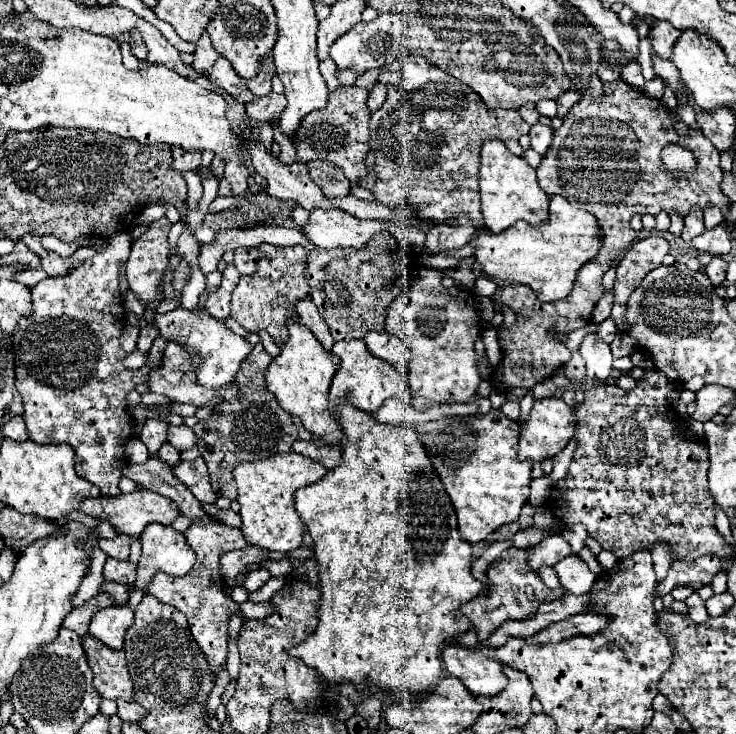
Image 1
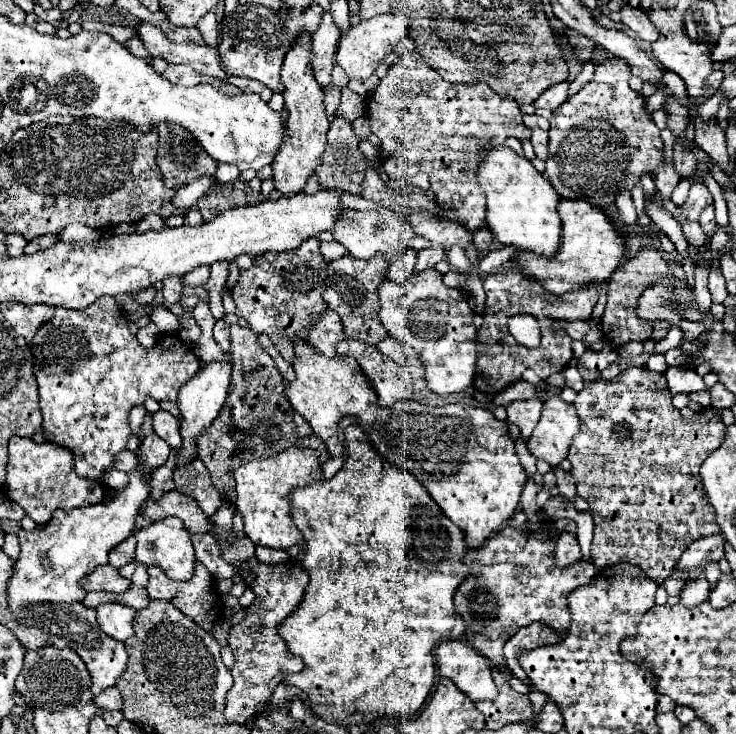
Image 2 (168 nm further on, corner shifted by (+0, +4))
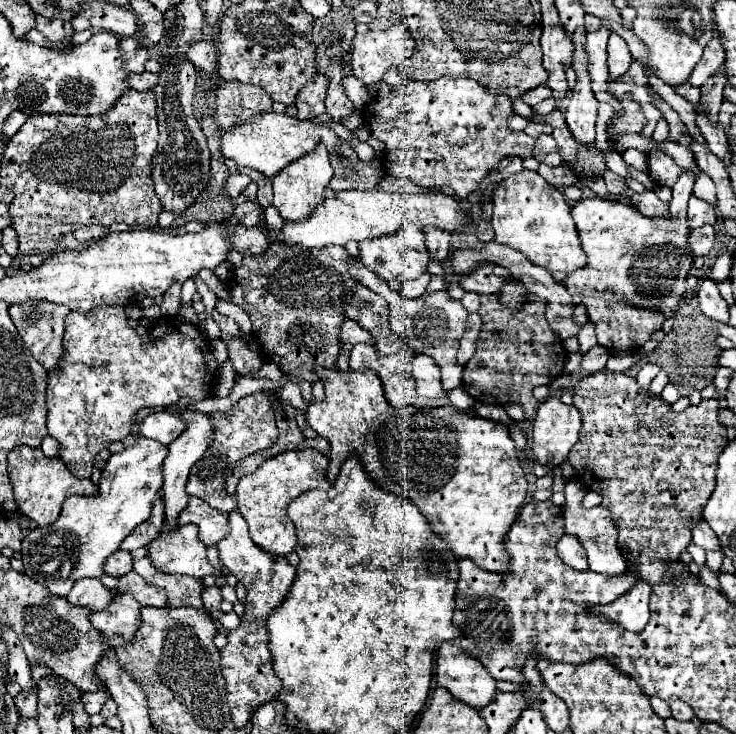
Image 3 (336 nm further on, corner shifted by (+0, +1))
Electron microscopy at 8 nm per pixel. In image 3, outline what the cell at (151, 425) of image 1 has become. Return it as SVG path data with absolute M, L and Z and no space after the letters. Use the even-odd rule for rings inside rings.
M141 437L133 447L111 455L99 481L99 495L67 497L55 523L27 531L21 559L25 573L45 585L51 595L65 597L81 577L101 577L103 565L123 539L151 515L151 503L163 485L163 459L167 447L155 439Z

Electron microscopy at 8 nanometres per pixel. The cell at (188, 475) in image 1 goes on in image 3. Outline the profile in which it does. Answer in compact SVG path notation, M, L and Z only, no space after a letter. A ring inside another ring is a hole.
M253 393L249 397L239 399L239 403L231 411L211 413L211 423L213 423L213 431L215 431L217 439L213 439L211 449L207 449L207 453L191 467L191 475L189 475L189 481L185 487L185 491L189 495L201 497L207 505L211 505L213 509L217 509L221 513L229 513L231 509L237 507L237 499L229 497L225 493L225 479L229 475L229 467L233 467L235 461L255 453L255 451L271 447L279 437L279 431L275 425L275 415L271 411L267 395L269 393L265 393L265 395Z

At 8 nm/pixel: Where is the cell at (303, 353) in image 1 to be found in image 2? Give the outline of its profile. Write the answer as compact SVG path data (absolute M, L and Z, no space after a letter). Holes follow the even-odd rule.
M303 340L295 342L295 364L293 370L297 378L287 384L287 398L291 406L309 422L313 432L325 440L327 450L331 456L343 456L343 444L337 438L339 422L345 416L355 416L359 426L365 428L369 442L379 452L383 460L391 464L391 460L403 468L405 472L411 472L423 488L427 488L429 496L439 504L439 508L445 512L445 516L457 524L463 530L467 548L481 548L485 540L499 530L501 524L505 524L509 518L513 518L519 496L523 492L523 486L527 482L525 470L517 458L515 442L507 436L507 422L501 422L493 416L491 410L483 406L471 406L471 404L447 404L447 406L423 406L417 402L405 400L397 402L389 408L379 406L377 394L371 388L367 376L363 376L363 370L359 368L359 362L351 356L335 356L325 358L313 350L311 344L305 344Z

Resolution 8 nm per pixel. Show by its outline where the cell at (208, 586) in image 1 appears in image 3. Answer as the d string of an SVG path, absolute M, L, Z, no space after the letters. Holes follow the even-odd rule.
M147 557L135 559L133 561L133 571L139 573L149 585L159 587L167 593L167 607L171 607L171 609L193 607L193 609L203 611L203 599L201 599L203 583L199 579L163 575L159 571L155 571L153 563Z

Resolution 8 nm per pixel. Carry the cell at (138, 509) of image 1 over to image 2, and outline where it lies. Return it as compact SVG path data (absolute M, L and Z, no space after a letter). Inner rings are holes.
M171 490L167 494L161 496L159 502L151 502L151 498L141 506L143 516L151 518L151 520L161 520L161 518L169 518L169 516L177 516L185 522L185 528L191 534L207 534L207 520L209 516L199 508L199 504L195 500L191 500L191 496L185 496L177 490Z

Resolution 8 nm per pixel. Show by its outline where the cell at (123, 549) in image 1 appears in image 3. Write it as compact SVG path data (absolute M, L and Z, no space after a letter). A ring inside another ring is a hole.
M115 551L115 555L111 555L111 559L107 559L107 567L105 567L105 573L107 575L113 575L113 577L121 577L125 573L129 573L133 569L133 559L131 559L131 553L129 551Z

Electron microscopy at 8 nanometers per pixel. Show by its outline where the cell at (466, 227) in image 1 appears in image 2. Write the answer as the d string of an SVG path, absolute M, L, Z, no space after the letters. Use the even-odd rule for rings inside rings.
M433 246L427 250L417 252L417 264L415 264L415 272L423 272L427 268L433 268L439 260L445 258L445 250L441 246Z

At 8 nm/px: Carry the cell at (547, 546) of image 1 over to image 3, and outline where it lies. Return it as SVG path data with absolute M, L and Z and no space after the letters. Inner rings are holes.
M563 535L559 541L557 541L557 553L559 557L573 569L581 571L581 569L587 569L587 553L583 549L583 545L579 543L577 537L573 535Z

